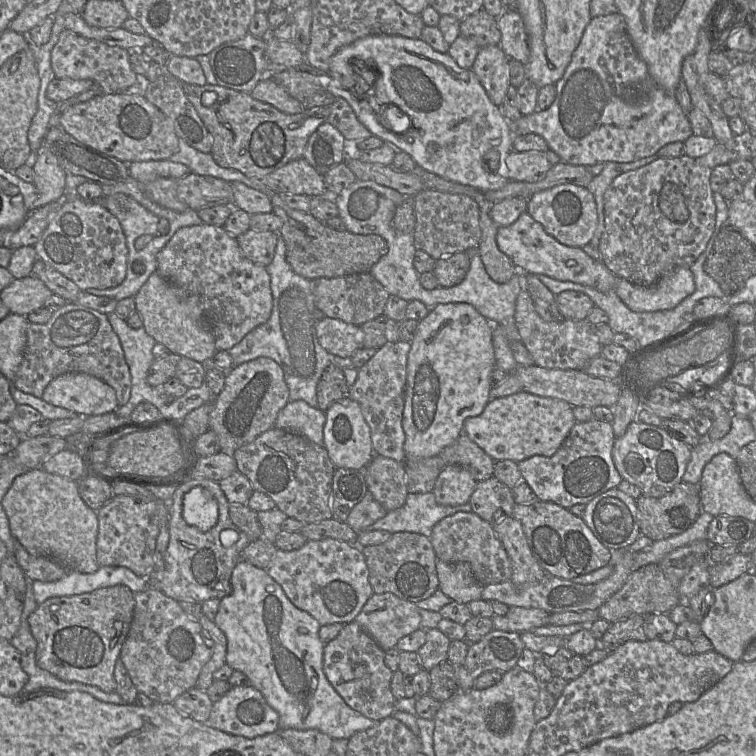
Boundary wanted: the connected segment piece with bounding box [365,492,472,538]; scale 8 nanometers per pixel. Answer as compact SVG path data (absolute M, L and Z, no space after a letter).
M433 492L409 493L405 504L377 520L365 531L385 530L391 534L396 532L412 532L430 538L433 527L443 518L457 512L470 512L468 503L458 506L444 506L437 503Z

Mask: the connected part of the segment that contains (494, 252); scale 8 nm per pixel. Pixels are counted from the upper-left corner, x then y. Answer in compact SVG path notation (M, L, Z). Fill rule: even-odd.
M478 202L480 209L481 238L477 247L485 270L490 278L499 284L504 284L517 273L518 269L511 259L500 251L496 242L497 224L490 216L490 208L494 203Z

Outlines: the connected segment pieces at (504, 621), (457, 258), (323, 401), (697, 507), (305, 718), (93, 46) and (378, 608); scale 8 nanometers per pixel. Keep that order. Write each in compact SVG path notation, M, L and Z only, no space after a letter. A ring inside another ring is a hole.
M509 607L503 615L492 617L493 627L505 632L526 632L548 624L550 613L538 608Z
M457 252L436 260L433 273L439 286L449 288L460 284L469 271L470 261L471 256L466 252Z
M332 363L322 373L316 387L318 407L326 412L334 403L346 399L350 394L343 369Z
M681 481L662 497L641 495L637 500L640 535L660 541L678 535L691 527L701 514L700 483Z
M240 559L231 575L231 593L220 600L215 624L227 639L226 663L243 672L250 685L258 689L279 715L279 729L316 729L332 739L349 739L353 734L373 727L376 721L349 707L328 681L323 670L325 644L319 637L321 624L308 612L297 608L282 587L267 573Z
M63 30L51 53L51 66L57 78L92 80L102 94L131 91L138 86L138 75L130 64L130 51Z
M388 592L372 594L354 621L384 651L395 648L401 638L421 628L417 605Z

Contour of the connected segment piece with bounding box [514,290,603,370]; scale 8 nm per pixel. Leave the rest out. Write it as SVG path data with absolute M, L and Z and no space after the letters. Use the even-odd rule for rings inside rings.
M521 290L516 299L514 320L521 342L534 360L534 365L548 369L580 369L601 354L602 345L593 332L593 324L586 319L545 321L535 310L528 290Z

